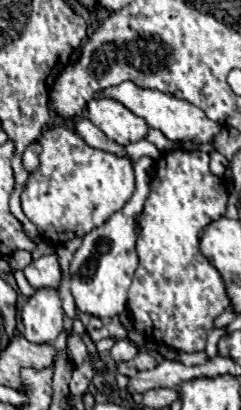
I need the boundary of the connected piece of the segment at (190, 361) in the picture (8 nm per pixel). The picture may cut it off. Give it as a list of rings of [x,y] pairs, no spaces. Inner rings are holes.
[[[200,351],[200,353],[178,353],[178,357],[180,357],[180,361],[182,361],[184,365],[200,365],[200,363],[208,361],[204,351]]]

